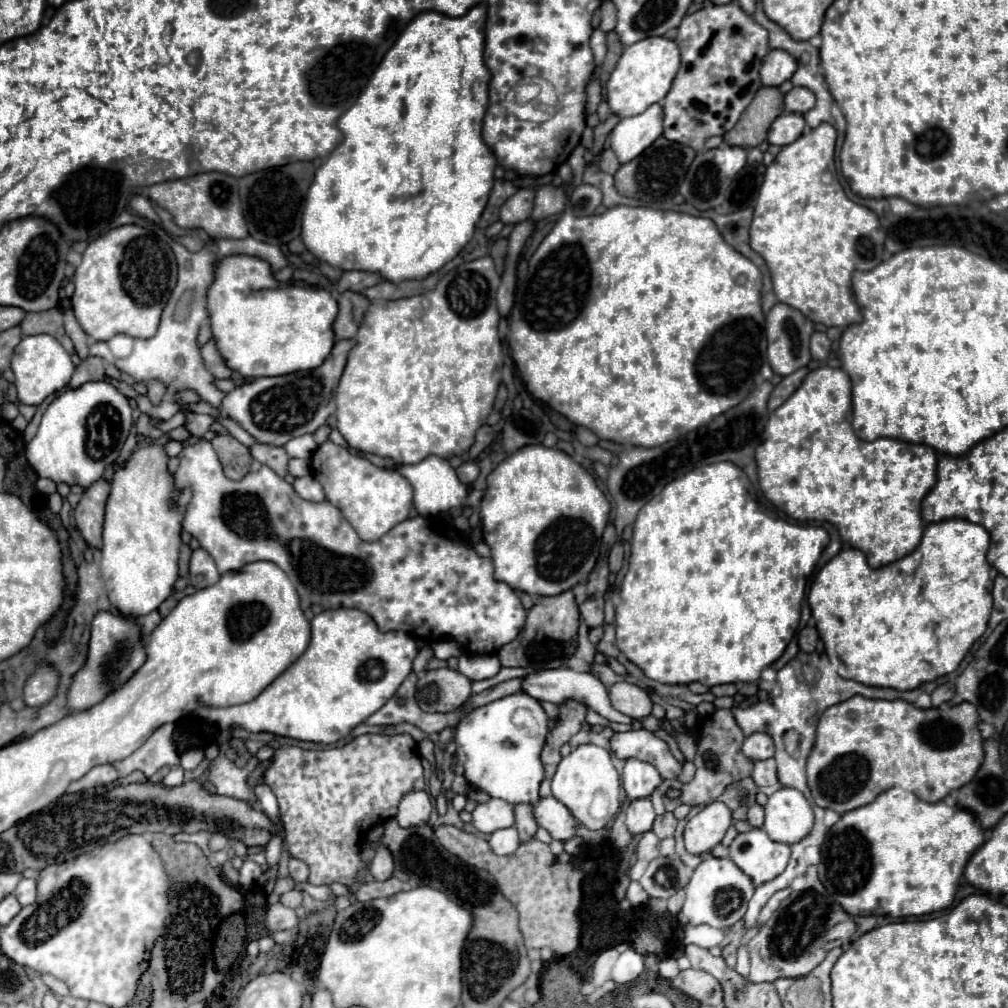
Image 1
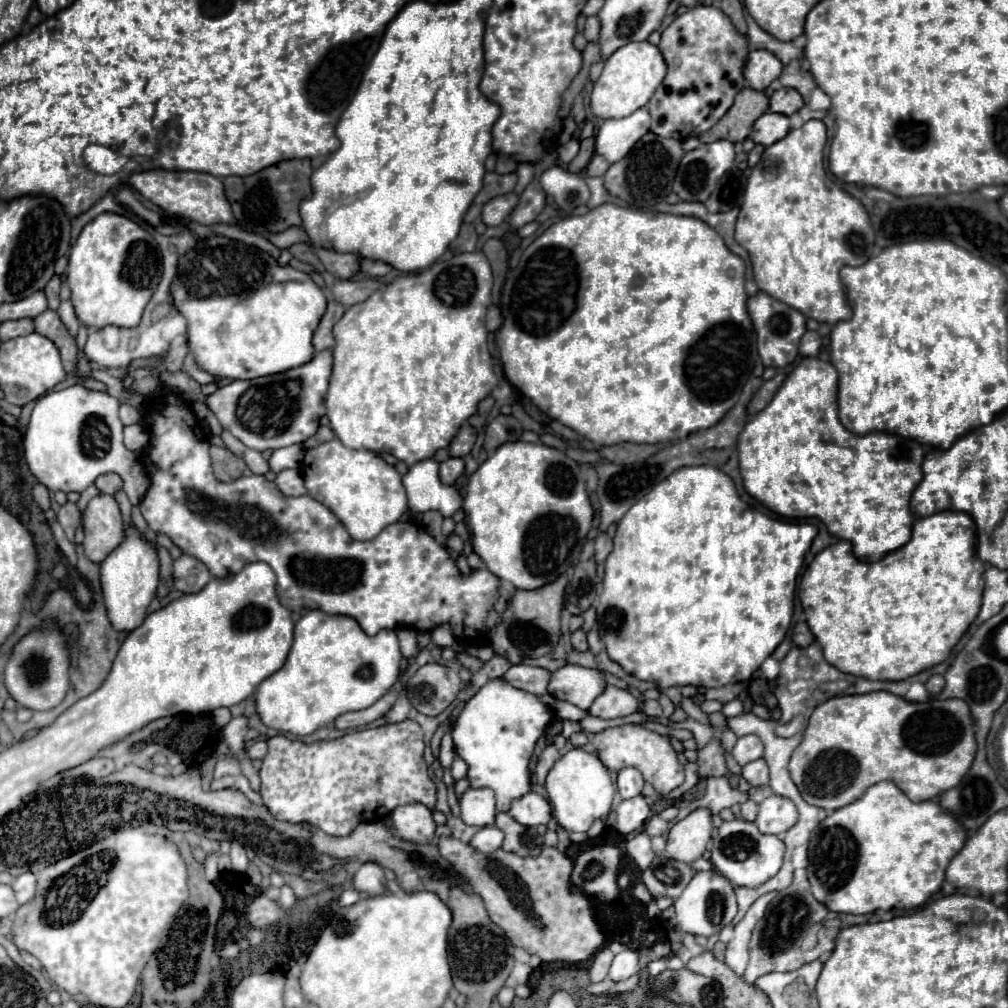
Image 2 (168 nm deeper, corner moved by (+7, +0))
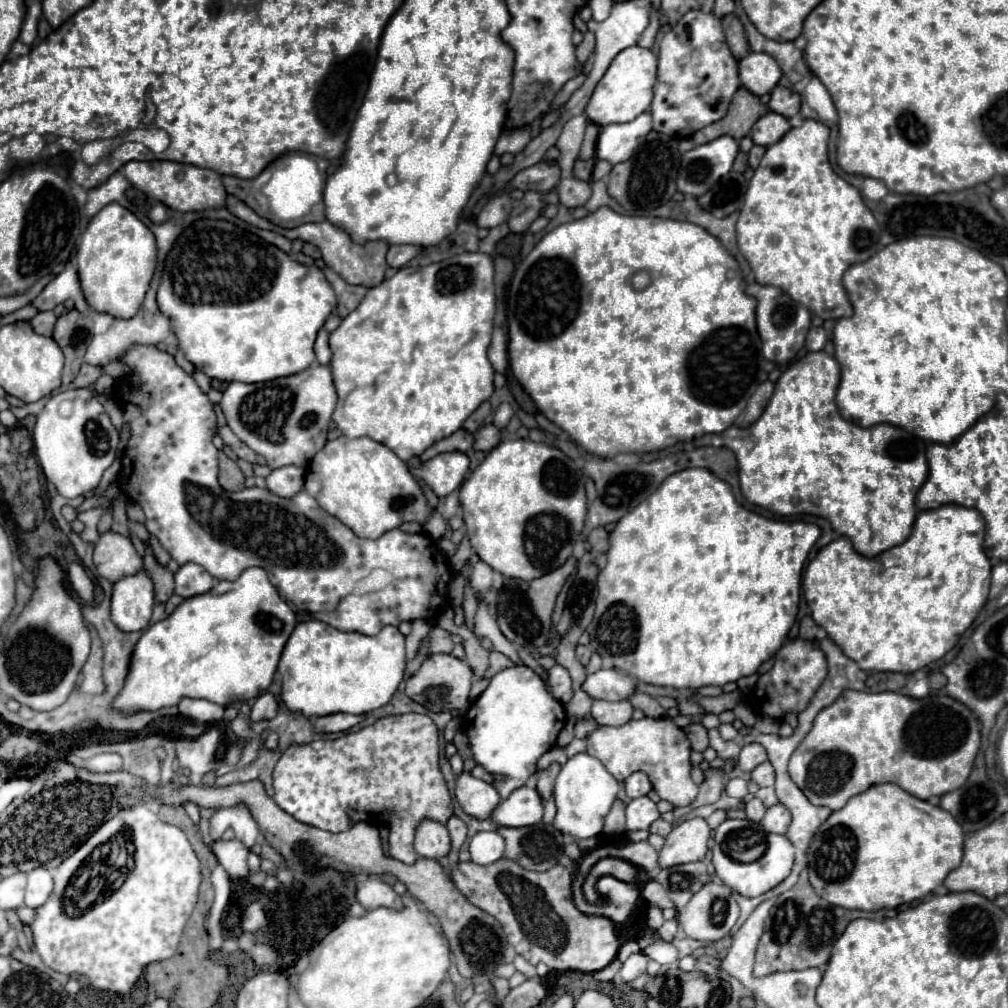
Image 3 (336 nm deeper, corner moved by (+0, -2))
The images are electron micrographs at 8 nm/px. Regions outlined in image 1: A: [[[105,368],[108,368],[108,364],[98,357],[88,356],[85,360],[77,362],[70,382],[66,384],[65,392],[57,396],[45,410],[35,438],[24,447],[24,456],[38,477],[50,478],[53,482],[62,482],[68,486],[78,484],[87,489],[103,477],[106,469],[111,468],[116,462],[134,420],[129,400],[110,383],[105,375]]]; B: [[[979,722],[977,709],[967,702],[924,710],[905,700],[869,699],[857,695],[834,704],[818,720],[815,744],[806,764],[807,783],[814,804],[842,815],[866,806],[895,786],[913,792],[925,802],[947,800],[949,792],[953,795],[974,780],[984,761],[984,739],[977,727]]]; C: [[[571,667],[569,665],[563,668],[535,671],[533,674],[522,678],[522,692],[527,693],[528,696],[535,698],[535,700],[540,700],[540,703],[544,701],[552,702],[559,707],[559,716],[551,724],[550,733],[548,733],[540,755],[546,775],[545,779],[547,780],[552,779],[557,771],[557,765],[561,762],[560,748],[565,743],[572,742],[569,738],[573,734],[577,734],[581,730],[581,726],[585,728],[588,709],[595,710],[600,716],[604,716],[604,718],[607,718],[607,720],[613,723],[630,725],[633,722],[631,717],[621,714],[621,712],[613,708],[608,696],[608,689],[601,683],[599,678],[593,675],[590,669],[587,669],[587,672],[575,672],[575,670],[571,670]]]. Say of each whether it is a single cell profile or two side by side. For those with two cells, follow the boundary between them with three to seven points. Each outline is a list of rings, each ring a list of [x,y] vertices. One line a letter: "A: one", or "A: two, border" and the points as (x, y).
A: two, border (108, 379), (97, 378), (85, 381), (77, 387), (65, 391)
B: one
C: two, border (558, 705), (565, 699), (572, 698), (581, 701), (588, 708)

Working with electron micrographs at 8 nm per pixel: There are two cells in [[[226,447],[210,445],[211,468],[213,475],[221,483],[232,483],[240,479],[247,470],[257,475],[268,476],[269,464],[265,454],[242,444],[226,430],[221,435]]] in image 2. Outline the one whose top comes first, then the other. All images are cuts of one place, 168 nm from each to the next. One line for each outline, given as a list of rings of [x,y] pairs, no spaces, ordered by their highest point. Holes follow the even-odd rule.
[[[226,430],[222,431],[221,438],[224,444],[226,444],[226,449],[231,450],[241,460],[244,460],[245,464],[247,464],[248,472],[265,476],[270,474],[269,464],[265,454],[248,448],[248,446],[242,444],[240,440],[237,440],[235,436],[232,436]]]
[[[210,445],[211,468],[213,475],[221,483],[232,483],[247,472],[247,464],[231,450],[217,445]]]

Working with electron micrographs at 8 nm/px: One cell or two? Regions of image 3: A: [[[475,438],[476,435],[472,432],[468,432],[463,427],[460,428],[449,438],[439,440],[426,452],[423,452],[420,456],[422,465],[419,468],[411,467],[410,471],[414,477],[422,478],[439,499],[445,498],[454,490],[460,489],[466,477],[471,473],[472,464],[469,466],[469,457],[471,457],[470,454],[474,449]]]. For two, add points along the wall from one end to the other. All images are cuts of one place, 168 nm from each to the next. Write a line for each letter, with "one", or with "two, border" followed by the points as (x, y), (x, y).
A: two, border (469, 454), (463, 451), (446, 451), (422, 461)

